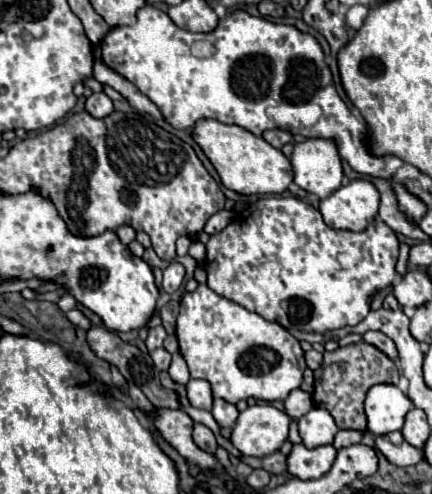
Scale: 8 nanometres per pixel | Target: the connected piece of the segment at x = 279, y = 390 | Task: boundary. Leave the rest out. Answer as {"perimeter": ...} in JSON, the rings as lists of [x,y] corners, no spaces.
{"perimeter":[[[198,285],[194,293],[186,293],[180,301],[180,313],[176,321],[176,337],[180,353],[188,363],[192,379],[206,379],[212,387],[212,395],[228,403],[238,403],[240,399],[260,399],[260,401],[282,401],[292,389],[302,383],[302,373],[306,369],[304,351],[296,337],[292,337],[278,323],[266,321],[264,317],[216,295],[206,285]]]}

